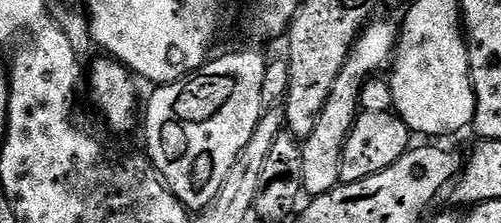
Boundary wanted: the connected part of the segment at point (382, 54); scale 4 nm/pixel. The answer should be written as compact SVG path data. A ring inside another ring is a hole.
M379 19L368 22L351 48L345 65L325 101L325 109L321 109L321 117L317 117L317 125L307 139L302 140L303 190L308 196L324 195L338 187L341 180L339 170L343 160L343 146L351 127L355 124L356 115L360 114L359 94L368 79L386 72L395 58L395 46L399 43L400 24L391 19Z

